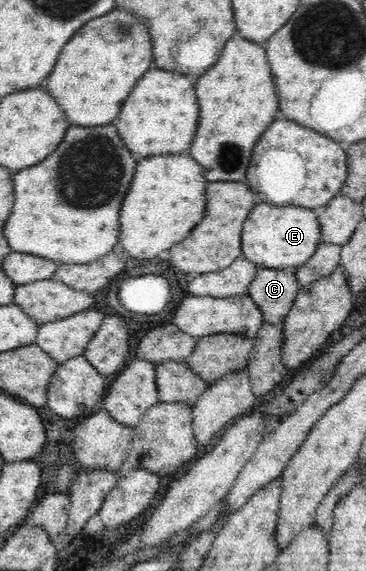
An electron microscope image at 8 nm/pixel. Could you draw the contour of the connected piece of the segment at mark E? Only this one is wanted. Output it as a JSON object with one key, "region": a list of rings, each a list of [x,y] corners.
{"region":[[[258,202],[253,208],[241,231],[243,257],[257,266],[291,270],[307,263],[307,259],[313,257],[317,245],[321,242],[318,211],[290,204],[271,205],[267,202]]]}

